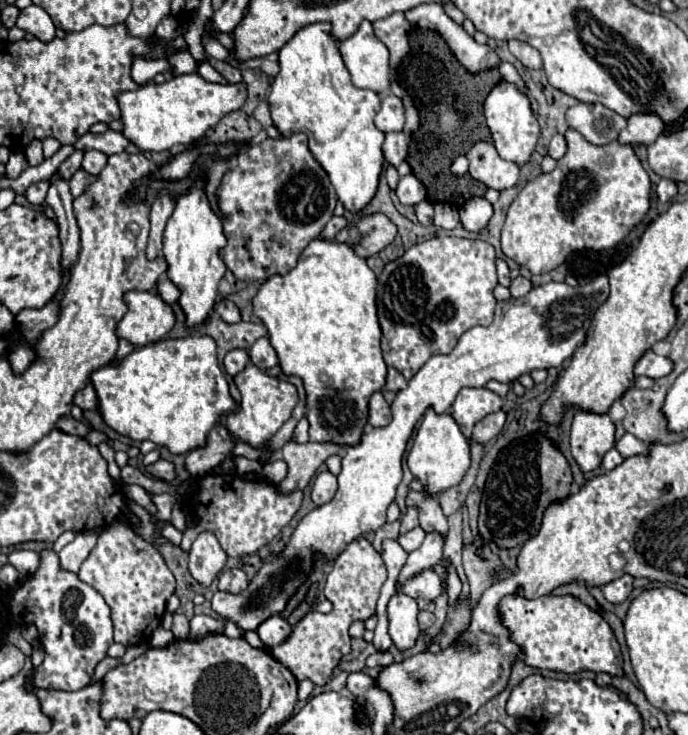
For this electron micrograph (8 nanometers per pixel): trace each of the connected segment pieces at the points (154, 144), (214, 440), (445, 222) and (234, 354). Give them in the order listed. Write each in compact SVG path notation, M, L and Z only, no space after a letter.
M182 74L164 84L144 84L134 92L122 92L118 104L122 110L124 136L140 150L172 150L176 144L192 144L218 124L222 116L242 108L246 102L246 84L212 84L200 74Z
M218 424L210 434L208 434L208 444L204 448L198 448L190 454L186 454L184 468L192 474L192 478L202 478L208 474L212 468L216 468L236 446L234 436L224 424Z
M434 204L434 226L444 228L444 230L452 230L456 228L456 224L460 222L458 218L458 210L450 204Z
M230 350L226 356L224 356L224 370L226 374L230 376L236 376L240 370L246 368L246 364L250 362L250 356L246 350Z

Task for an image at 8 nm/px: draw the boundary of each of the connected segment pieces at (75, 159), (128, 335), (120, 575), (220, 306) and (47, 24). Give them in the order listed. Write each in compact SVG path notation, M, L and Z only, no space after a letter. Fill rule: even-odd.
M76 150L70 158L66 158L66 160L60 164L58 172L60 172L64 178L70 178L70 176L80 168L80 164L82 164L82 156L84 156L84 152L82 152L82 150Z
M126 292L128 312L116 324L116 334L134 346L162 340L174 326L174 312L154 292Z
M122 520L102 528L96 546L78 570L78 578L104 596L112 610L114 640L124 646L150 642L152 632L160 626L166 612L166 600L176 588L174 576L156 546L134 534L134 530Z
M222 298L222 300L216 304L216 312L222 316L224 322L238 322L238 320L240 320L240 312L238 312L236 304L230 302L230 300L226 300L226 298Z
M32 4L20 12L16 26L26 30L28 34L32 34L34 38L38 38L42 42L50 42L56 38L56 26L54 26L52 18L48 16L48 12L44 8L40 8L36 4Z

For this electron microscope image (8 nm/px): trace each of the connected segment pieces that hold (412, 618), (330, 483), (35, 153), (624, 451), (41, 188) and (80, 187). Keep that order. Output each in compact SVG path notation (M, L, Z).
M396 594L388 602L388 620L390 628L388 634L392 638L392 644L404 652L412 648L418 640L420 628L418 628L418 606L416 600L406 594Z
M322 472L316 476L314 486L312 486L312 500L316 506L322 506L334 498L334 492L338 490L336 476L332 472Z
M32 140L32 142L28 144L26 158L28 158L28 164L30 164L30 166L38 166L38 164L44 162L44 156L42 156L42 142L40 142L40 140Z
M624 434L618 442L616 442L616 450L624 456L624 458L630 458L630 456L638 456L638 454L648 454L650 452L650 446L646 442L642 442L640 438L632 436L632 434Z
M48 180L30 186L30 188L26 190L26 198L28 198L28 202L32 202L32 204L42 204L44 198L46 198L46 192L48 192Z
M80 168L72 178L70 178L70 192L72 198L78 198L82 192L86 192L86 188L96 180L94 174L88 174L84 168Z

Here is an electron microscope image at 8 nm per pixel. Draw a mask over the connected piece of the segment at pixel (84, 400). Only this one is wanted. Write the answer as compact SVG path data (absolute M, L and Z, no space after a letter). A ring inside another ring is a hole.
M88 384L86 388L78 390L76 396L74 396L74 404L82 410L96 410L98 408L98 396L94 392L94 386Z

